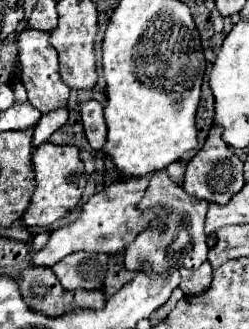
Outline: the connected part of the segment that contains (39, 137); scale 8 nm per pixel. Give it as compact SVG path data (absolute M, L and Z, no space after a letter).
M61 107L49 113L43 114L33 132L33 145L38 147L49 139L51 133L55 133L59 127L63 127L67 123L69 117L69 109Z

